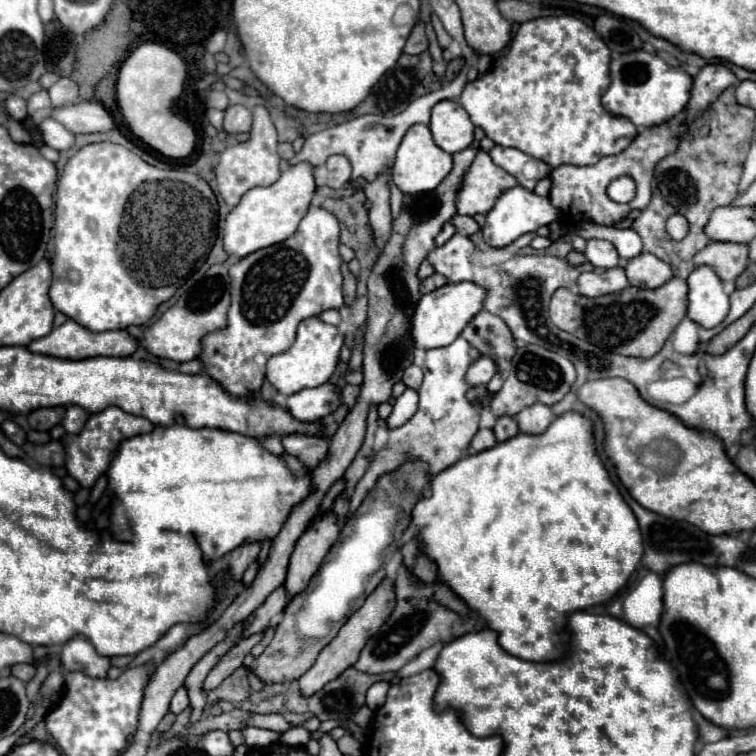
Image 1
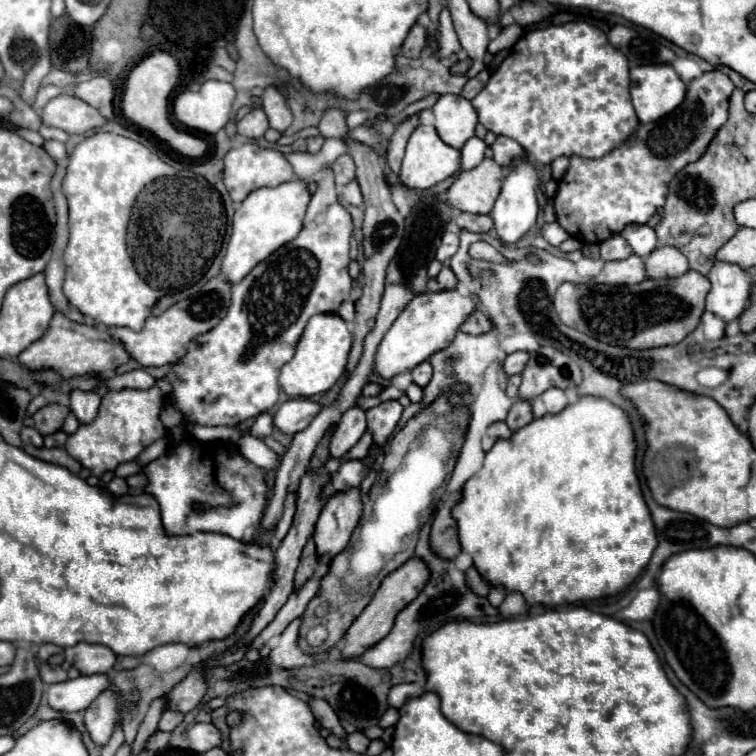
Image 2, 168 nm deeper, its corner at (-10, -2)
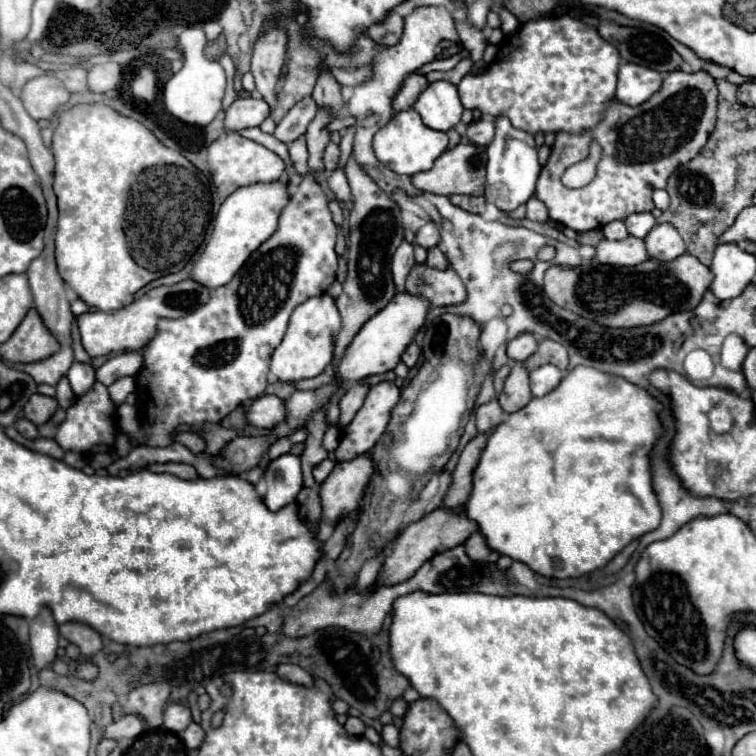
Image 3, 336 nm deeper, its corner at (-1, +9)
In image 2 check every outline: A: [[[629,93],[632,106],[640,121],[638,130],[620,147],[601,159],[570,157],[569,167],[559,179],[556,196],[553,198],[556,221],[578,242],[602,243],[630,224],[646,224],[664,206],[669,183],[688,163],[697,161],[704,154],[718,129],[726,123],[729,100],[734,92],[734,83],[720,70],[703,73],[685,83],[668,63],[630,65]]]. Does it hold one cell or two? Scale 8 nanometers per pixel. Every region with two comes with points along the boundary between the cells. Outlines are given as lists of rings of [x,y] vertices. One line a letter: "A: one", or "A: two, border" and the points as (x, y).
A: two, border (687, 84), (685, 96), (679, 105), (656, 120), (641, 124)

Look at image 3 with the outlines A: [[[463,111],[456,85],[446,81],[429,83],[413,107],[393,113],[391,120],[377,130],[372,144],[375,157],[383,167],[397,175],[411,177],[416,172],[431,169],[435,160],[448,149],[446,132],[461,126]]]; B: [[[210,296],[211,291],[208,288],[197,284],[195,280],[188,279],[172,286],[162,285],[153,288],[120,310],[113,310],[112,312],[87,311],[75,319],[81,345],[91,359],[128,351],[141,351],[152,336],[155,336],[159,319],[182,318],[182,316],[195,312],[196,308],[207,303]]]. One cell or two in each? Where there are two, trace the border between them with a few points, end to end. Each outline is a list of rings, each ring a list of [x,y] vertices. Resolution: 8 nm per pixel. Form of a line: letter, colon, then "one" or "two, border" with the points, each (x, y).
A: two, border (411, 107), (427, 126), (439, 129), (445, 133)
B: one

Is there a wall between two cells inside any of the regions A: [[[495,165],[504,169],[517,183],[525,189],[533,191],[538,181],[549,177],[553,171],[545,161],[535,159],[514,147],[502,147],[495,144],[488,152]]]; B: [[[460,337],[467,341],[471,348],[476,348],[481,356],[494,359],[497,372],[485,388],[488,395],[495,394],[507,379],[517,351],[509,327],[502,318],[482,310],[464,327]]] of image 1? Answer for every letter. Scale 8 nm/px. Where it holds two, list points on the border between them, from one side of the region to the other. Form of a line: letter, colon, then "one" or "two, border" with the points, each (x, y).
A: one
B: one

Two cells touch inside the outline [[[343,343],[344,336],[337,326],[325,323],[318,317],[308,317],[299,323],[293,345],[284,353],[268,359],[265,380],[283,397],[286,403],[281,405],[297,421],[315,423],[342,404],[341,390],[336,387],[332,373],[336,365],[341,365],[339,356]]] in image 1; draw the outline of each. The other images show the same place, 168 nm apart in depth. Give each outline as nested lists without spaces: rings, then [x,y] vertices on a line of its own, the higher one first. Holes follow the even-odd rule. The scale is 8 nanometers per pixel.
[[[308,317],[299,323],[293,345],[284,353],[268,359],[265,380],[271,383],[282,397],[325,385],[333,381],[332,373],[336,365],[341,365],[339,356],[343,343],[344,336],[337,326],[325,323],[318,317]]]
[[[334,381],[312,389],[303,389],[298,393],[283,397],[281,405],[294,419],[301,423],[315,423],[330,415],[341,401],[341,390]]]

